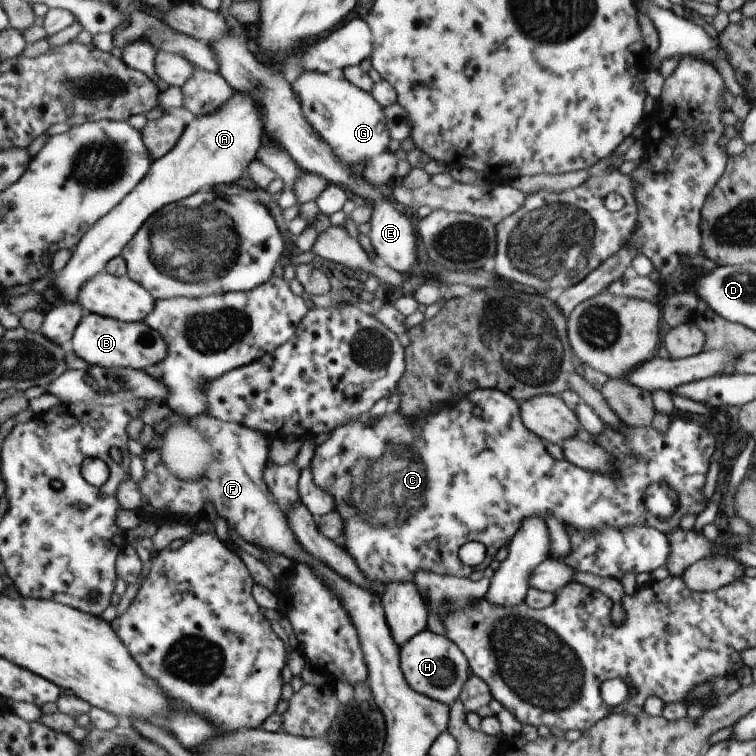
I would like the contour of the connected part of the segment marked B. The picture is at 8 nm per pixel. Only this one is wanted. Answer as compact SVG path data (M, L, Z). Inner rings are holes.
M86 313L81 319L70 346L76 356L82 358L89 365L99 365L105 368L134 368L149 371L163 362L169 354L168 343L149 323L123 322L108 316Z

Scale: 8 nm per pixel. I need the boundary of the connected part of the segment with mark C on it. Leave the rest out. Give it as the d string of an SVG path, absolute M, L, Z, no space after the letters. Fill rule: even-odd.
M474 388L465 396L458 394L457 399L454 402L439 404L435 406L433 410L429 412L419 412L417 416L409 416L405 418L399 410L395 410L391 413L385 414L383 418L375 420L375 422L369 422L368 424L363 424L360 418L355 418L355 420L349 420L341 426L337 426L335 429L331 430L328 434L327 439L322 442L319 446L315 448L315 456L312 457L309 465L309 472L313 484L321 490L325 490L327 494L333 496L333 506L334 510L339 514L339 518L343 520L343 532L341 532L341 543L345 554L351 556L351 560L355 562L355 566L361 570L361 574L369 576L369 584L373 582L371 586L371 592L376 595L381 596L385 586L391 582L412 582L413 576L417 574L417 570L421 572L432 572L438 574L439 576L453 576L453 578L467 578L471 572L474 570L485 570L489 563L495 558L495 553L499 548L509 544L509 541L512 540L512 537L515 536L517 530L520 528L520 525L523 524L525 518L529 516L539 516L539 518L545 519L546 516L553 516L557 520L562 521L567 526L573 526L575 530L585 530L585 532L593 532L593 530L599 530L601 526L609 524L613 528L627 528L627 526L635 525L647 525L655 530L659 530L664 535L671 530L679 527L679 520L687 514L691 516L697 516L705 505L707 500L703 498L701 494L701 488L703 484L707 481L705 480L705 474L707 474L707 464L709 464L709 458L715 450L715 437L714 434L711 434L703 422L699 420L693 420L693 418L687 418L687 416L671 416L669 421L669 426L665 432L657 432L653 430L653 427L649 428L629 428L626 424L621 423L619 428L611 428L611 426L603 425L603 432L593 439L593 442L597 446L601 446L605 452L613 454L615 458L615 472L611 474L601 474L601 472L589 472L589 470L581 470L581 467L573 466L570 462L566 460L555 460L551 458L547 452L545 452L545 441L542 441L540 438L537 438L536 434L529 432L525 428L524 423L521 422L519 418L519 402L513 399L509 394L503 394L500 390L487 389L487 388ZM473 408L479 408L478 416L473 414ZM648 484L665 484L667 488L672 488L677 494L677 510L665 518L665 520L659 520L655 516L651 516L643 504L643 492L647 488ZM471 540L481 542L485 547L485 555L483 561L474 567L465 567L457 558L457 550L461 548L462 544L469 542Z

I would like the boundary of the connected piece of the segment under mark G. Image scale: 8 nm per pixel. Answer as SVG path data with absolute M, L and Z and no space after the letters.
M298 72L289 78L290 89L305 122L335 154L337 160L352 166L387 151L390 136L384 127L383 109L369 92L353 86L345 78L334 79L323 72Z

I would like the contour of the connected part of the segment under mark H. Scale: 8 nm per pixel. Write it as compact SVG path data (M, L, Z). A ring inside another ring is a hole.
M427 628L399 647L399 666L407 686L431 700L450 707L467 680L467 661L456 643L429 632Z

